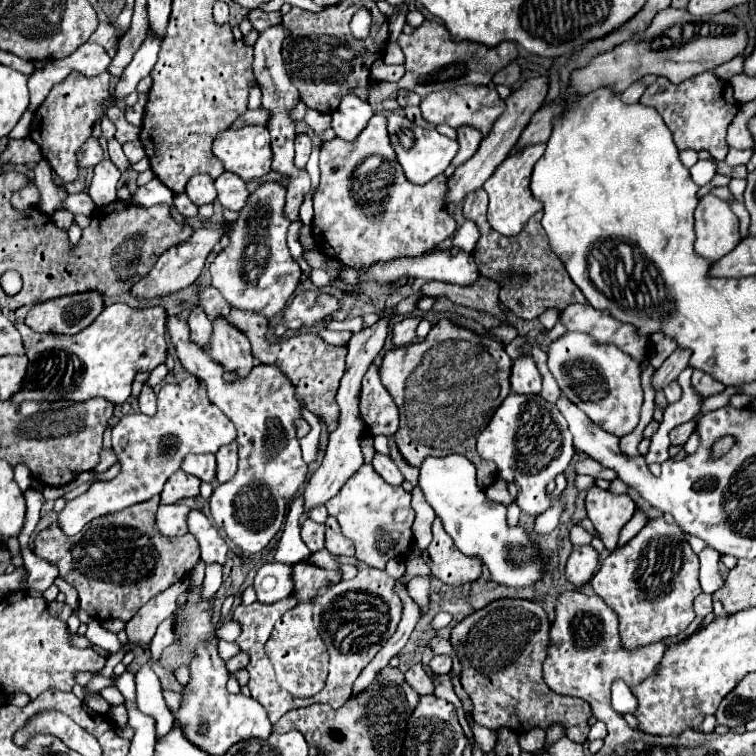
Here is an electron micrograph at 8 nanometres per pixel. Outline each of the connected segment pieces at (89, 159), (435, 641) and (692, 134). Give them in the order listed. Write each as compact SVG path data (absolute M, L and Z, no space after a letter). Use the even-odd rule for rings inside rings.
M90 137L82 149L78 149L78 167L80 169L88 169L88 167L96 167L102 161L102 147L100 143Z
M432 637L428 645L432 647L434 653L444 653L444 655L450 655L450 657L454 655L454 649L452 649L450 641L446 641L446 639L442 639L442 637Z
M688 79L682 85L672 85L668 81L654 81L652 83L652 101L646 97L642 103L650 105L664 117L668 129L674 135L674 143L678 151L694 149L694 151L708 151L714 159L722 161L728 153L726 143L726 129L736 117L740 105L732 97L730 81L722 79Z

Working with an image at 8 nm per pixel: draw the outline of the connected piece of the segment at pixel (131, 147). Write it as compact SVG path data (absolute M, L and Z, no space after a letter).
M132 141L132 143L126 143L124 145L124 153L126 153L126 157L131 164L137 163L146 155L144 153L144 147L142 147L142 143L140 141Z

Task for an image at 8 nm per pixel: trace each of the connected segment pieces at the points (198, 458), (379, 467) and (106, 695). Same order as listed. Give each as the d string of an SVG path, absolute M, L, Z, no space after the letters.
M206 453L206 455L188 455L182 465L180 465L182 471L198 477L200 481L208 481L208 483L214 483L216 481L216 457Z
M376 453L376 455L374 455L374 461L372 461L372 467L374 467L374 471L376 471L386 483L390 483L390 485L402 485L404 475L398 471L396 463L394 463L390 457Z
M106 687L99 691L99 694L110 704L110 706L125 703L125 698L116 687Z

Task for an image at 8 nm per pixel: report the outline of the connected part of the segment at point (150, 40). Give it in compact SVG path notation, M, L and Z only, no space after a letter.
M154 33L146 35L140 49L134 53L134 59L124 69L124 73L122 73L122 77L120 77L118 85L116 85L116 91L114 91L114 99L128 97L132 91L136 91L138 81L144 79L146 75L150 75L150 71L152 71L152 67L156 63L158 51L160 51L160 43L162 43L162 37L158 37Z

